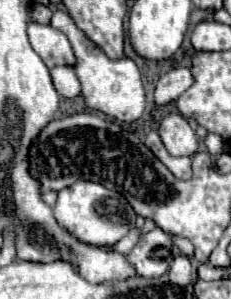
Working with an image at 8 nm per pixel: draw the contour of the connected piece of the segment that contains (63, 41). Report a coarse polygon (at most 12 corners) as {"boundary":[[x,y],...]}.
{"boundary":[[29,24],[29,42],[49,68],[75,64],[63,32]]}

